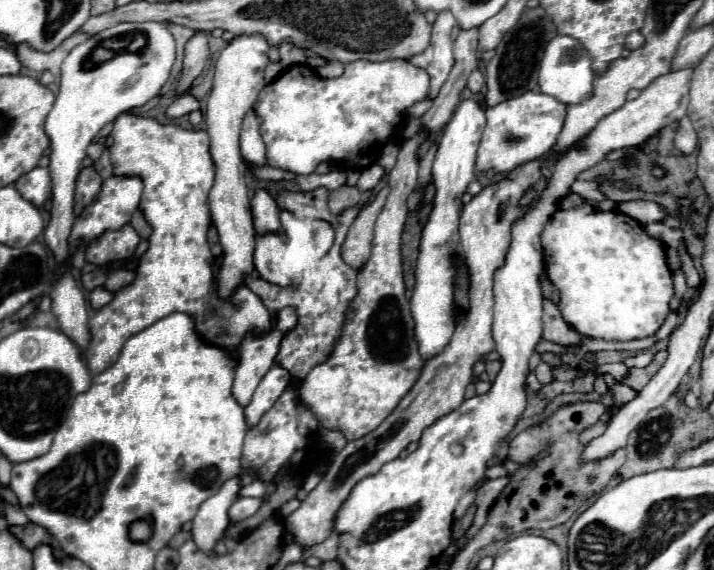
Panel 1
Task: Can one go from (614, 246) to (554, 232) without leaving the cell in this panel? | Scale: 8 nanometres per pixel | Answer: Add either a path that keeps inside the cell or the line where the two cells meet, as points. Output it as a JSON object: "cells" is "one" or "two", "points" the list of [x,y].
{"cells":"one","points":[[584,244]]}

